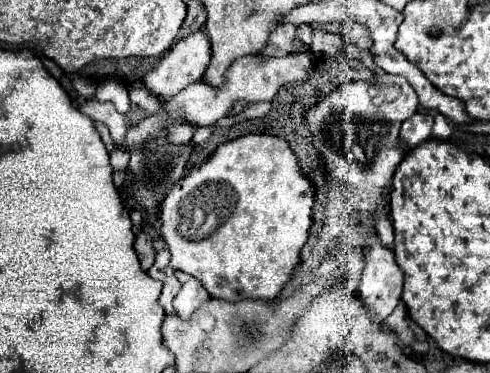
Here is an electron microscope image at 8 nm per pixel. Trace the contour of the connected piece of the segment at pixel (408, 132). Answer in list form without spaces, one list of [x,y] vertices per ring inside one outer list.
[[[415,113],[407,121],[403,121],[399,141],[409,149],[417,147],[419,143],[423,143],[425,139],[431,137],[431,127],[433,127],[433,117],[431,115]]]

